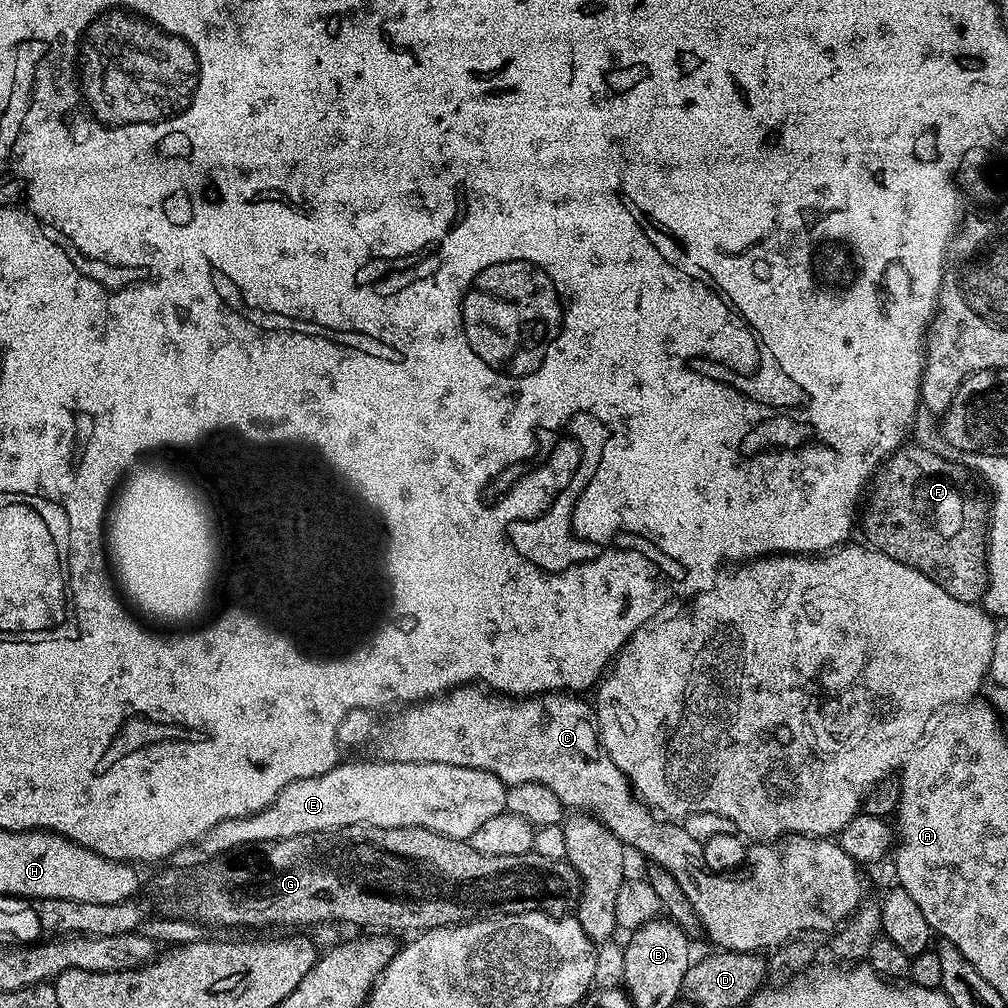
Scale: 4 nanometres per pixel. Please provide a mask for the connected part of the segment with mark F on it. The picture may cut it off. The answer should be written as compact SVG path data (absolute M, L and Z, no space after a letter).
M905 446L898 449L897 452L893 452L884 461L874 477L874 483L867 493L866 503L862 508L862 528L864 524L864 532L868 535L867 543L875 548L876 551L884 552L890 558L894 558L898 562L902 562L906 566L926 574L926 578L938 582L938 586L942 586L942 590L946 590L946 594L954 594L954 598L958 598L967 604L974 604L983 601L984 592L988 589L988 525L990 523L990 504L987 499L984 501L976 493L976 488L968 481L967 475L969 476L969 473L966 471L963 463L956 461L955 464L952 458L939 456L938 453L932 451L931 447L911 448L911 446Z

